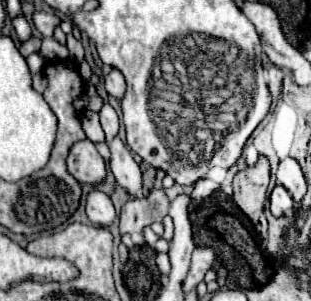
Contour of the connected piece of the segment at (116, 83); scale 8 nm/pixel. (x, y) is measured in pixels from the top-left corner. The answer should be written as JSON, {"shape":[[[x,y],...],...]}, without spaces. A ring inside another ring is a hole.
{"shape":[[[113,68],[107,74],[107,78],[105,78],[105,90],[107,90],[109,96],[115,96],[117,100],[123,98],[123,94],[125,94],[125,78],[123,78],[123,74],[117,68]]]}

